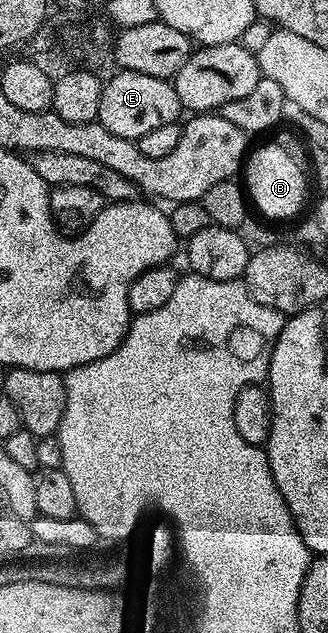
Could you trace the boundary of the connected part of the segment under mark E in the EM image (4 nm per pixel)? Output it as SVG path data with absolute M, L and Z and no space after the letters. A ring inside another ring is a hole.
M126 69L116 71L112 78L104 81L98 121L106 127L106 131L122 139L136 142L146 135L146 131L154 131L154 127L176 121L179 113L182 113L182 106L171 80Z

